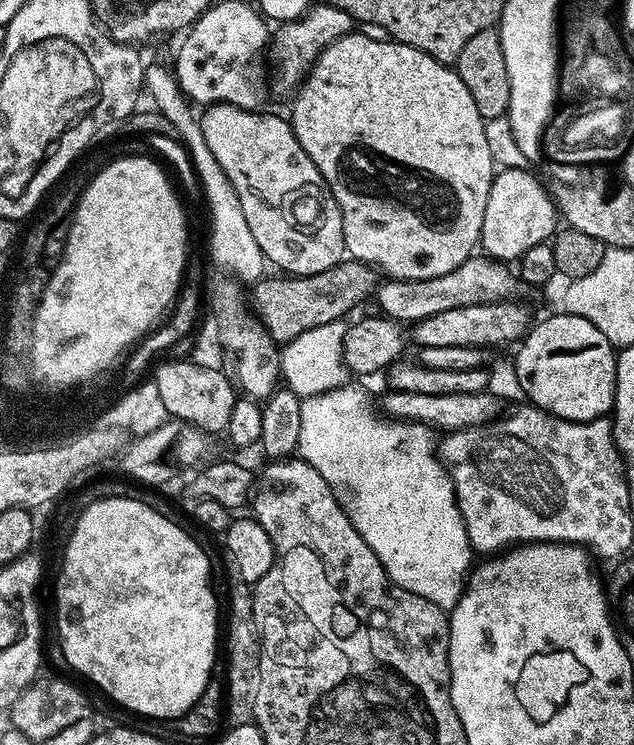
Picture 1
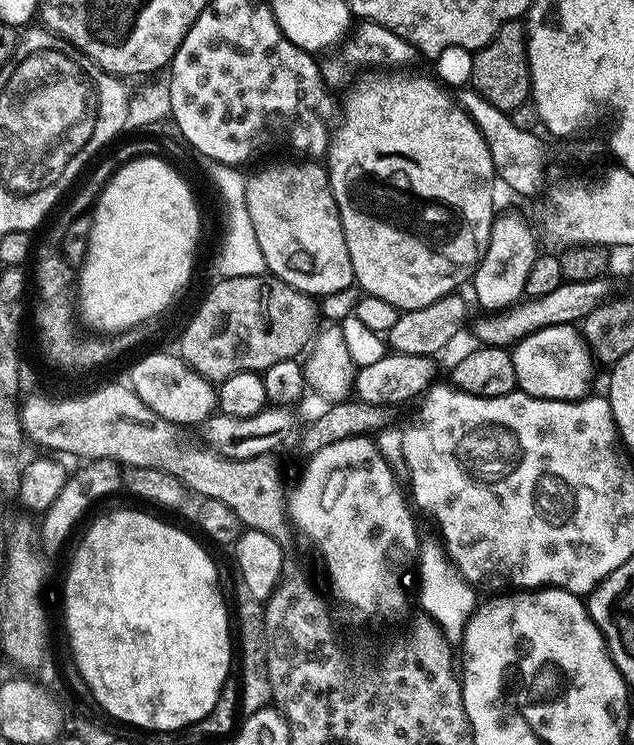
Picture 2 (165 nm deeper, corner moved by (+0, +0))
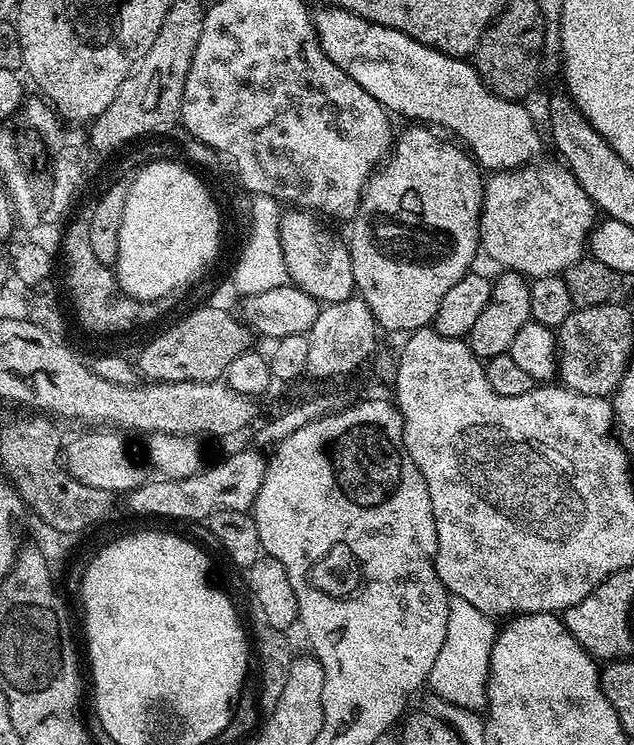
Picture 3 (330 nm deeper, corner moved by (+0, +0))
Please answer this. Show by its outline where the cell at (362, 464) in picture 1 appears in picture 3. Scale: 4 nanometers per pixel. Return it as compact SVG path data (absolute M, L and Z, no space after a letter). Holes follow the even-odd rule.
M452 596L449 599L446 639L442 642L442 650L434 662L434 670L430 670L427 683L429 689L433 688L445 700L445 705L473 710L487 705L490 654L497 631L498 624L493 617L482 614L482 610L470 606L470 602L462 602L462 598Z

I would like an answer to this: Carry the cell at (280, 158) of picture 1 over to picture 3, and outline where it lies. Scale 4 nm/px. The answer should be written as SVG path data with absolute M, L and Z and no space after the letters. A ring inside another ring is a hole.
M288 210L281 215L280 241L282 242L283 260L286 262L287 272L289 274L291 283L296 285L297 288L300 288L304 292L310 294L310 296L315 298L319 303L333 304L334 302L346 301L351 299L355 293L352 259L349 256L347 245L342 240L339 241L328 229L324 228L319 222L322 223L313 213L310 213L306 210Z

